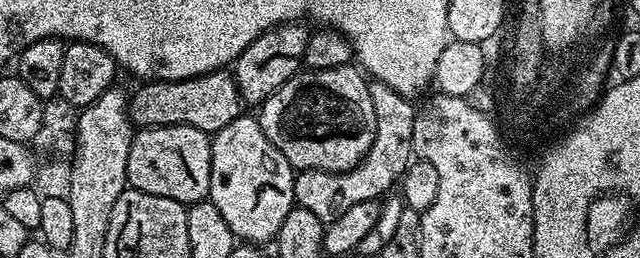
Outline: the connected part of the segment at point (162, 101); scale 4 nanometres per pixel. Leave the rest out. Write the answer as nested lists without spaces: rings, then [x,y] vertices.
[[[229,69],[213,70],[200,76],[192,76],[188,80],[146,80],[135,94],[131,93],[128,98],[130,121],[135,127],[147,126],[187,126],[196,128],[208,135],[215,135],[220,128],[232,124],[232,120],[243,117],[244,103],[233,73]]]

